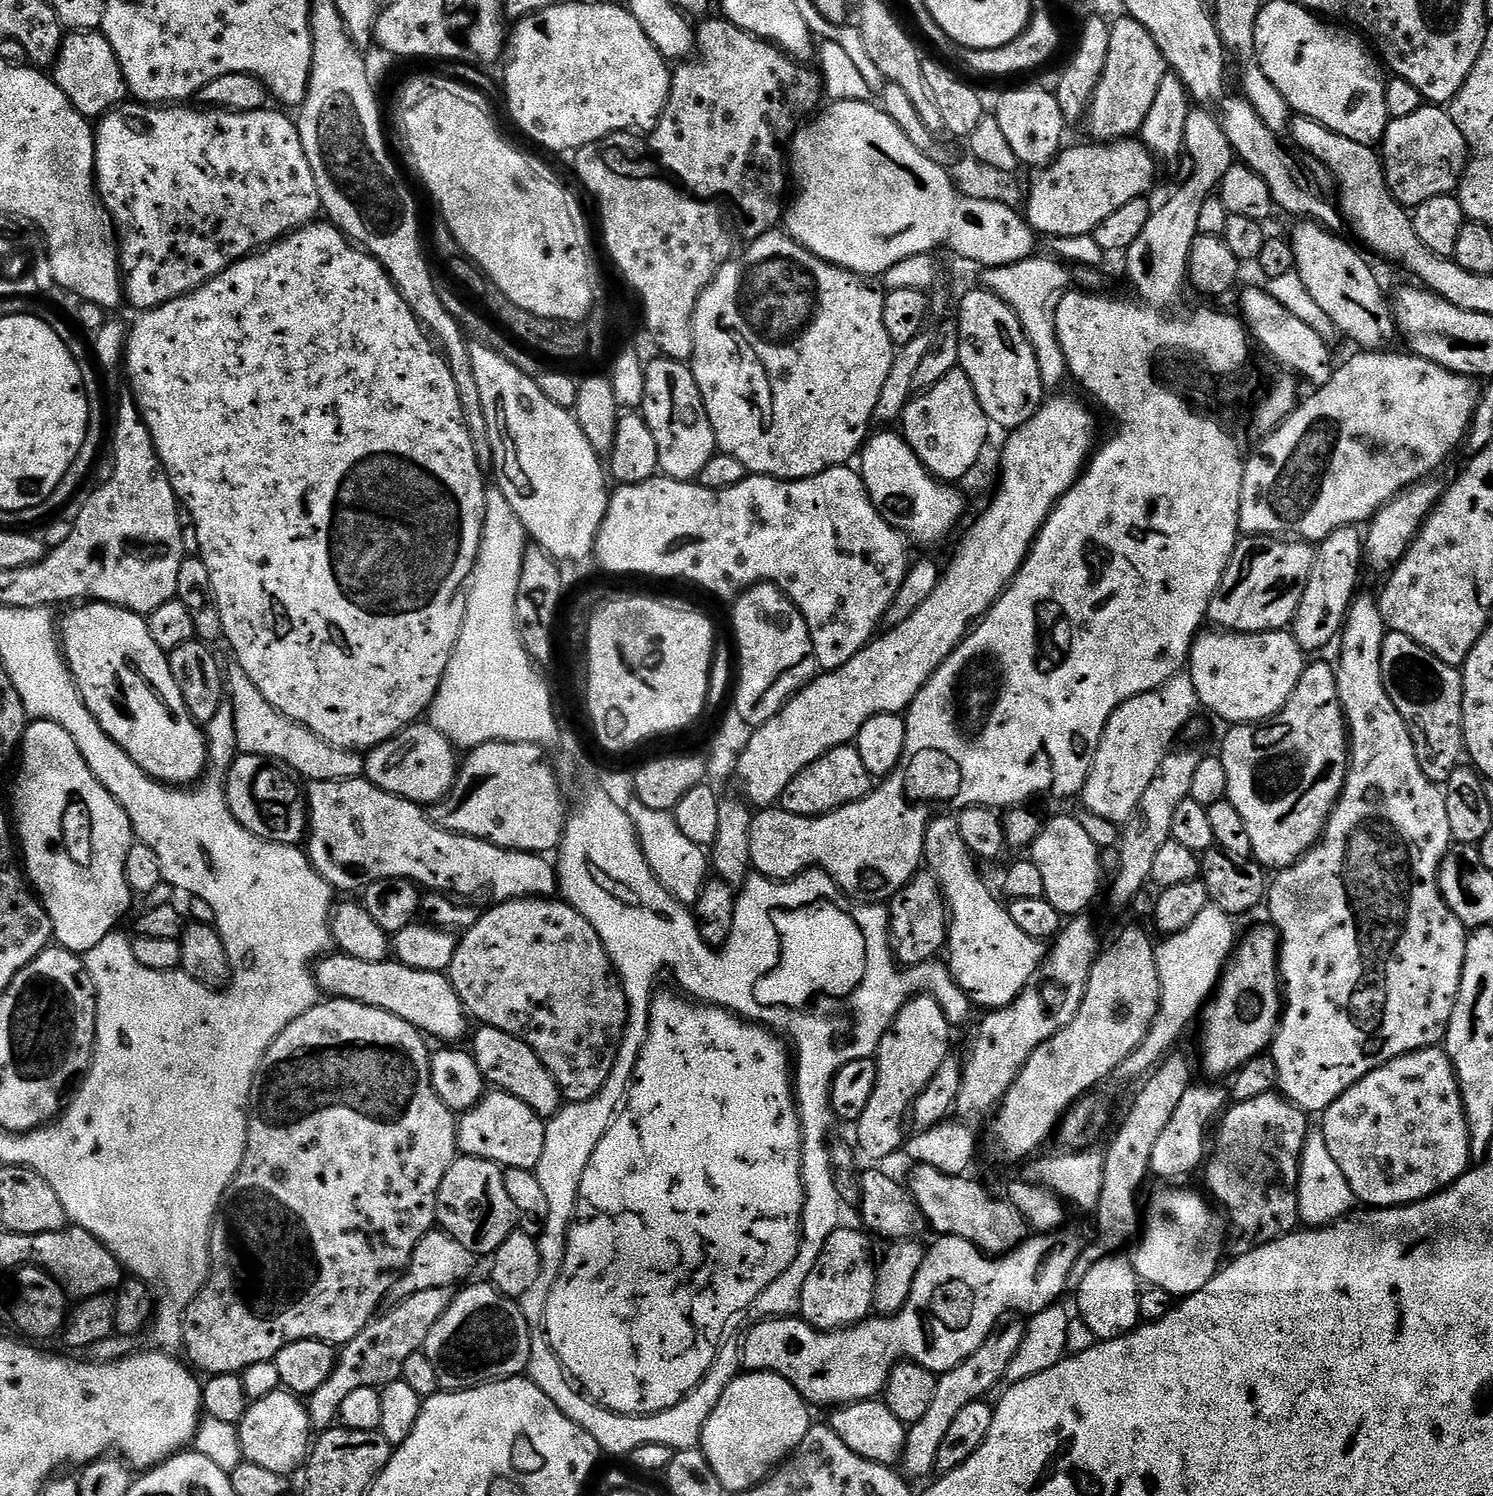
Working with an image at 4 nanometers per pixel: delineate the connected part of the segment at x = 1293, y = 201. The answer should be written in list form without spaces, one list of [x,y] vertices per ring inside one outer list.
[[[1235,95],[1228,96],[1221,102],[1220,112],[1218,111],[1220,125],[1226,138],[1230,138],[1230,146],[1236,151],[1237,157],[1246,167],[1254,170],[1254,174],[1258,174],[1258,178],[1262,178],[1266,186],[1270,186],[1270,198],[1273,205],[1279,211],[1281,208],[1292,216],[1300,216],[1296,218],[1321,224],[1326,229],[1339,229],[1342,224],[1339,207],[1333,201],[1331,204],[1331,199],[1317,195],[1315,191],[1304,192],[1295,170],[1292,169],[1292,160],[1288,157],[1287,150],[1276,141],[1279,140],[1277,133],[1271,132],[1262,122],[1262,118],[1254,114],[1254,106],[1250,106],[1250,102],[1244,99],[1243,95]]]

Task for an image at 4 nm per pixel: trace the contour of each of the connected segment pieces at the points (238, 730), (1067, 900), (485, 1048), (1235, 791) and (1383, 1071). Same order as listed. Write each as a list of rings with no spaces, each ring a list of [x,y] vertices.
[[[235,662],[229,663],[229,668],[226,668],[226,688],[228,691],[228,698],[230,701],[230,708],[232,704],[232,718],[234,720],[234,736],[236,738],[236,742],[238,744],[237,751],[241,755],[251,755],[251,756],[266,756],[270,757],[273,760],[280,760],[291,766],[292,770],[296,772],[297,775],[300,775],[303,779],[307,781],[336,781],[336,780],[344,780],[344,779],[359,779],[364,773],[364,761],[363,755],[361,753],[336,748],[328,743],[322,738],[318,738],[316,734],[302,726],[300,723],[294,722],[292,719],[286,718],[281,712],[274,710],[272,706],[270,706],[270,702],[266,702],[266,698],[262,697],[262,692],[258,690],[257,686],[254,685],[254,682],[250,681],[250,676],[246,674],[244,670],[242,670],[240,664]]]
[[[1072,814],[1056,816],[1049,824],[1047,821],[1032,841],[1030,858],[1042,873],[1044,899],[1060,912],[1061,917],[1071,918],[1089,911],[1088,906],[1100,890],[1100,854],[1101,849]]]
[[[483,1026],[477,1027],[477,1029],[476,1037],[474,1037],[475,1032],[471,1037],[473,1040],[470,1051],[485,1081],[493,1089],[526,1102],[526,1106],[530,1106],[530,1110],[537,1112],[540,1117],[555,1116],[562,1107],[560,1087],[550,1074],[550,1070],[546,1070],[546,1066],[538,1058],[538,1054],[534,1054],[534,1050],[530,1050],[530,1046],[526,1046],[526,1042],[514,1038],[514,1034],[506,1034],[506,1030]]]
[[[1309,663],[1288,704],[1277,716],[1258,724],[1238,724],[1227,730],[1224,745],[1218,749],[1222,766],[1226,766],[1226,799],[1242,814],[1242,822],[1246,822],[1256,863],[1268,870],[1289,868],[1320,839],[1348,773],[1348,725],[1336,693],[1333,665]]]
[[[1440,1046],[1423,1048],[1417,1052],[1399,1056],[1386,1062],[1378,1070],[1366,1074],[1366,1078],[1354,1082],[1354,1086],[1350,1086],[1350,1090],[1346,1090],[1346,1094],[1338,1097],[1322,1113],[1322,1120],[1324,1120],[1322,1131],[1326,1138],[1326,1150],[1330,1150],[1330,1158],[1334,1158],[1334,1162],[1338,1162],[1338,1170],[1342,1170],[1342,1174],[1346,1174],[1346,1182],[1350,1186],[1353,1197],[1359,1203],[1361,1200],[1364,1203],[1361,1205],[1367,1206],[1369,1209],[1399,1208],[1402,1204],[1413,1204],[1419,1200],[1425,1200],[1427,1196],[1433,1196],[1435,1192],[1440,1192],[1449,1184],[1456,1183],[1470,1167],[1472,1151],[1470,1150],[1470,1134],[1466,1126],[1466,1114],[1462,1106],[1462,1094],[1458,1090],[1458,1082],[1448,1053]]]

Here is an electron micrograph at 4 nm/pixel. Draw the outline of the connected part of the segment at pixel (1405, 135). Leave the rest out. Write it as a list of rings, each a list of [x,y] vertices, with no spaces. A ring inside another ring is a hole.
[[[1422,106],[1417,112],[1409,114],[1406,118],[1389,119],[1388,129],[1384,131],[1382,141],[1382,159],[1388,188],[1399,204],[1403,204],[1405,208],[1411,210],[1430,198],[1453,195],[1460,187],[1460,179],[1464,177],[1470,153],[1462,130],[1458,130],[1458,126],[1454,126],[1452,117],[1443,107]]]

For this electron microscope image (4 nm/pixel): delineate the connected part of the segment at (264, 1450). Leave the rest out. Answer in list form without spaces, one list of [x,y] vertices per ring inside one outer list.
[[[277,1390],[266,1394],[266,1398],[251,1401],[246,1414],[240,1419],[238,1429],[243,1459],[286,1477],[291,1477],[292,1471],[296,1467],[297,1471],[307,1461],[314,1443],[305,1401],[295,1392],[287,1390]]]

